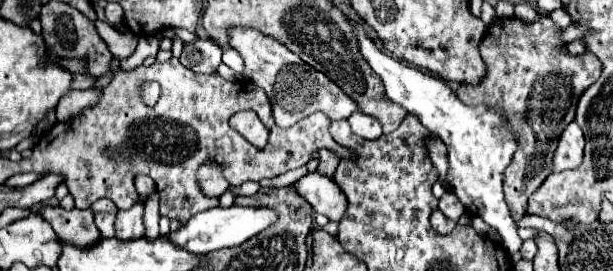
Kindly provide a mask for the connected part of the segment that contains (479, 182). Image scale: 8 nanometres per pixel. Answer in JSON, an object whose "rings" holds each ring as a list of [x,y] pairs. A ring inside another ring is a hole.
{"rings":[[[349,20],[355,30],[355,38],[359,42],[359,52],[371,66],[371,70],[383,80],[385,94],[391,102],[403,106],[409,114],[415,114],[423,126],[427,126],[433,134],[441,136],[447,146],[449,156],[449,184],[457,198],[465,204],[469,214],[481,216],[483,222],[497,228],[503,236],[503,248],[509,254],[519,252],[521,238],[517,236],[517,224],[513,222],[509,208],[503,198],[503,170],[511,162],[511,156],[517,150],[515,134],[503,130],[499,110],[487,110],[485,106],[465,106],[455,92],[447,86],[445,80],[435,78],[431,74],[421,72],[419,68],[407,66],[389,54],[381,52],[375,40],[365,32],[361,22]]]}

